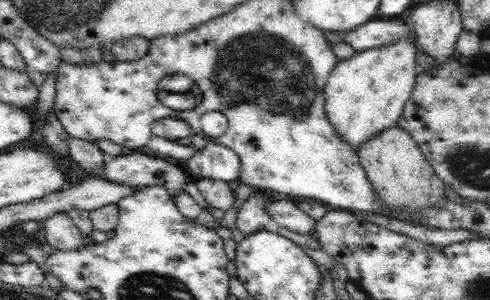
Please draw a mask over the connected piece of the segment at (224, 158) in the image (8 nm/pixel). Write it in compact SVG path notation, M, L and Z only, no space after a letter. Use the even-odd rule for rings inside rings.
M207 142L203 149L199 149L191 158L186 159L184 165L193 176L201 176L201 179L229 183L239 177L239 157L221 143Z

